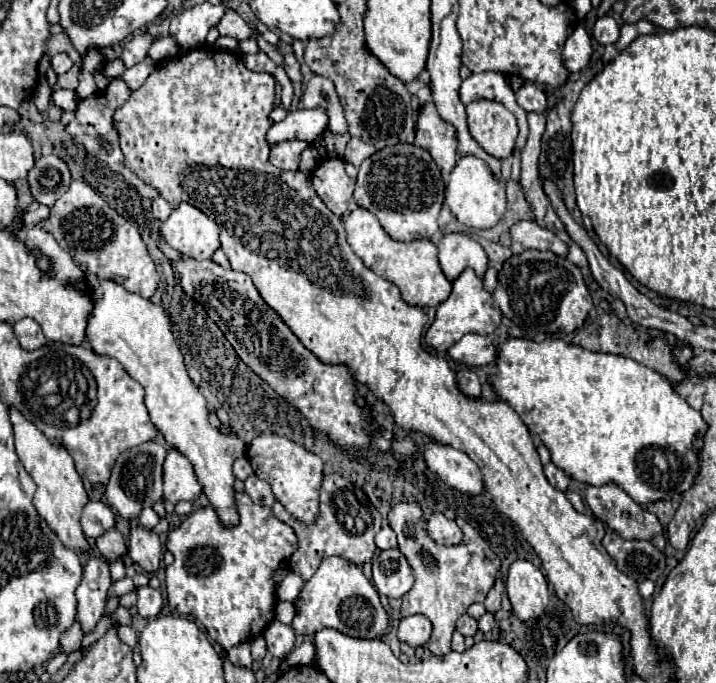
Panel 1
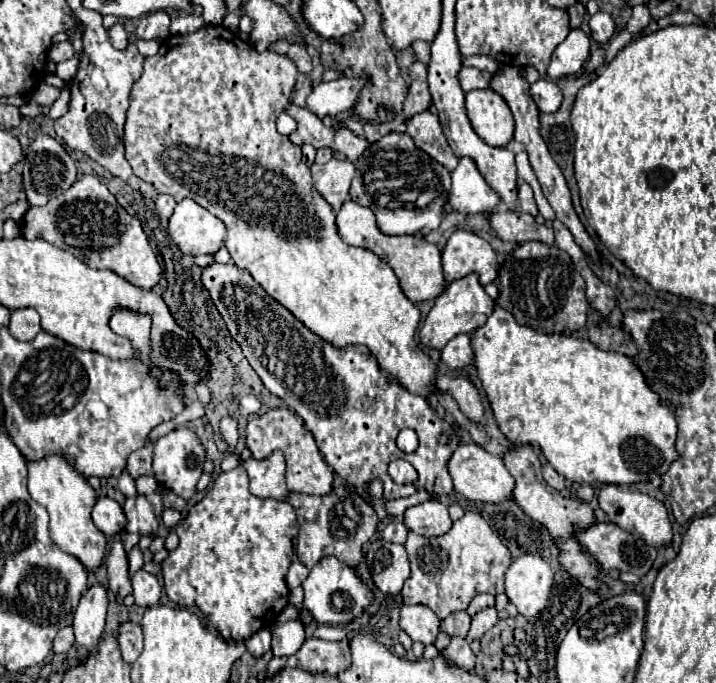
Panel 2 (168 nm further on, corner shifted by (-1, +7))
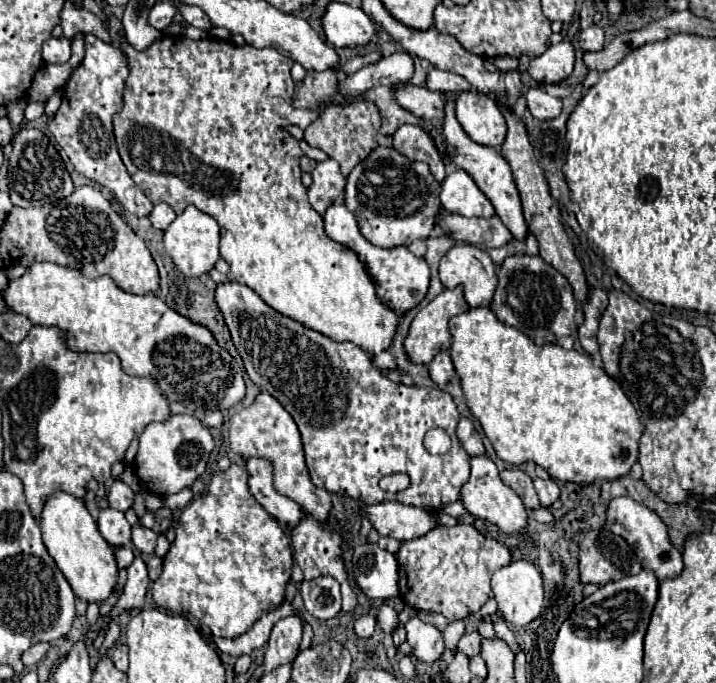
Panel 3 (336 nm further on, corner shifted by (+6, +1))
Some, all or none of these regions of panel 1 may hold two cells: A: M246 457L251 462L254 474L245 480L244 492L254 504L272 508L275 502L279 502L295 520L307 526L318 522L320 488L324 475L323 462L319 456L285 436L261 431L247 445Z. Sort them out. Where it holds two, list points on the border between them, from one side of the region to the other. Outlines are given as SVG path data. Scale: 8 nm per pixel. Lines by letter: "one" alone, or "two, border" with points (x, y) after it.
A: two, border (254, 474), (271, 488), (276, 501)

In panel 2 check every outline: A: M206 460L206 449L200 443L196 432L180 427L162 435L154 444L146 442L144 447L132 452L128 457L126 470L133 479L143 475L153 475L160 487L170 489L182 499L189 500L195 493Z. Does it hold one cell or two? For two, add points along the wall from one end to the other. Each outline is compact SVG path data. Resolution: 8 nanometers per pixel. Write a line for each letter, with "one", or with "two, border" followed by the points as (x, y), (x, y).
A: two, border (153, 444), (151, 460), (153, 474)

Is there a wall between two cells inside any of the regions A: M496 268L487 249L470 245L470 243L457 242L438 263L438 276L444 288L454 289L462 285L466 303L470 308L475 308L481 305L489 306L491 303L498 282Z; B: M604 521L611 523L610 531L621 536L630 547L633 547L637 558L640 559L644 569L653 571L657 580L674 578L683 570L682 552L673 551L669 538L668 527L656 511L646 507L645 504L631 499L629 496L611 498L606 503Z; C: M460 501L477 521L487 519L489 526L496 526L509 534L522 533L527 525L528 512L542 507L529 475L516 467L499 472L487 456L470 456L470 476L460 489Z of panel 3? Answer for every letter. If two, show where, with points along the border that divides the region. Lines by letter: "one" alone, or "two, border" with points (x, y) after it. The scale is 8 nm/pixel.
A: one
B: one
C: two, border (500, 472), (500, 478), (518, 496), (528, 511)

